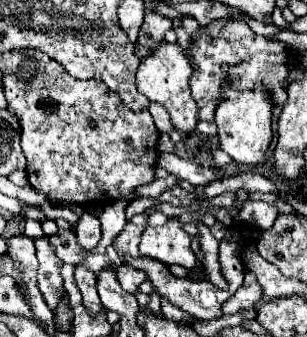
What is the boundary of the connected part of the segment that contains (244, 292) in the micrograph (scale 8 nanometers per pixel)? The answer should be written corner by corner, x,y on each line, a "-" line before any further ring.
244,273
244,283
242,287
234,293
232,299
228,299
222,307
224,313
240,313
244,309
254,309
256,303
262,299
264,291
256,279
256,275
252,273

